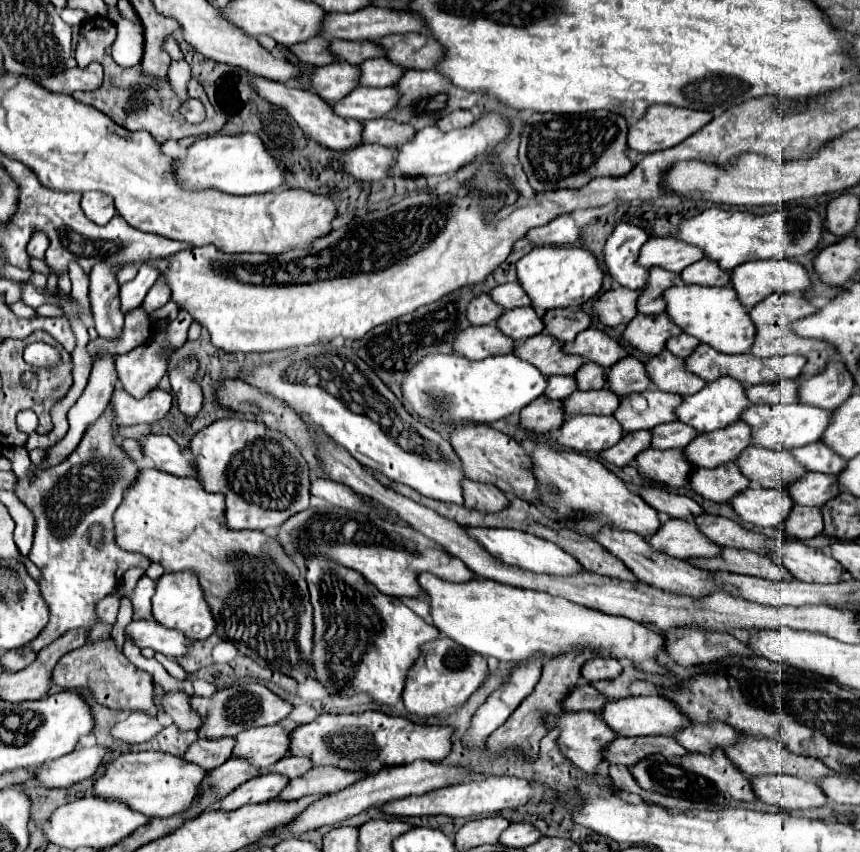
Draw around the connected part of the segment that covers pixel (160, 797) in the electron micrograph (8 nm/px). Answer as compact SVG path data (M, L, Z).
M128 752L110 762L108 770L96 778L94 794L102 798L116 798L132 806L132 810L144 812L148 816L168 818L182 814L192 806L200 794L200 786L208 776L208 770L186 762L184 758L166 752Z

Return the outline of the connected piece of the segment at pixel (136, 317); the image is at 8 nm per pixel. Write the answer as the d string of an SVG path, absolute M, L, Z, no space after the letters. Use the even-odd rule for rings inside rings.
M136 308L130 314L126 314L126 322L124 322L124 330L120 338L116 340L96 338L88 346L92 354L96 354L98 350L108 350L110 354L126 354L134 350L136 346L142 346L150 338L150 334L152 330L150 330L148 314L142 308Z

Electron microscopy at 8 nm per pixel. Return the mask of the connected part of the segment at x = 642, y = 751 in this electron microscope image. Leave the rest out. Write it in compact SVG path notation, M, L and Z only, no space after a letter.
M640 736L640 738L616 738L606 750L606 762L634 766L650 754L686 756L688 750L668 736Z

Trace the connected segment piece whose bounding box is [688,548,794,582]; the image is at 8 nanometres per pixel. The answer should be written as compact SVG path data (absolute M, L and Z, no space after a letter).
M722 548L722 554L716 558L696 558L696 560L688 560L690 564L694 564L696 568L704 568L704 570L726 570L726 572L734 572L734 574L748 574L748 576L758 576L758 578L766 578L766 580L794 580L794 576L790 574L790 570L782 564L776 564L770 558L764 558L756 552L748 552L748 550L736 550L736 548Z

